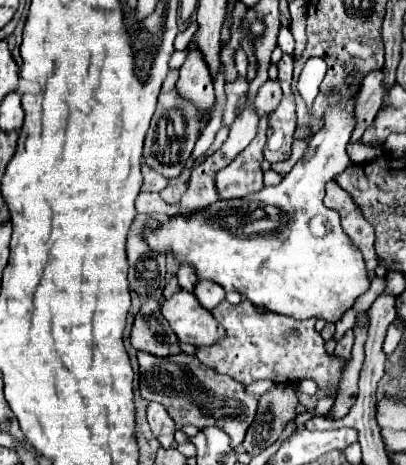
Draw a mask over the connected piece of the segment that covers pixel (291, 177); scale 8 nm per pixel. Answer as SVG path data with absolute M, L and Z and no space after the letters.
M354 97L348 103L340 101L330 105L326 109L326 125L310 139L304 157L276 187L264 187L260 193L252 193L244 199L220 199L214 205L190 213L186 217L178 213L166 223L158 223L158 227L144 227L144 241L156 253L172 255L178 263L192 265L198 279L216 281L226 291L236 291L248 297L254 305L264 305L270 311L292 315L300 321L310 317L338 321L342 313L352 307L356 297L362 295L370 285L362 253L352 245L350 237L344 233L338 213L324 205L324 185L350 165L346 145L354 129L352 117Z

